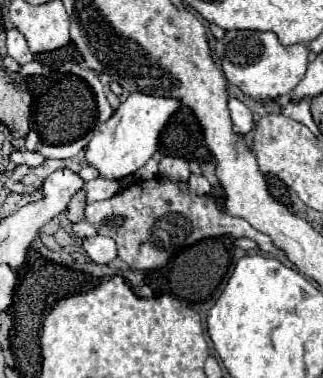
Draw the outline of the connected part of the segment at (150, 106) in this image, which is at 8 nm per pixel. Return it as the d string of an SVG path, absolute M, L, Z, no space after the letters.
M131 93L119 109L111 115L109 121L95 129L93 139L87 143L87 161L99 169L101 177L107 179L125 179L141 169L149 157L157 151L157 139L167 121L177 113L181 101L175 97L157 97L145 93Z

